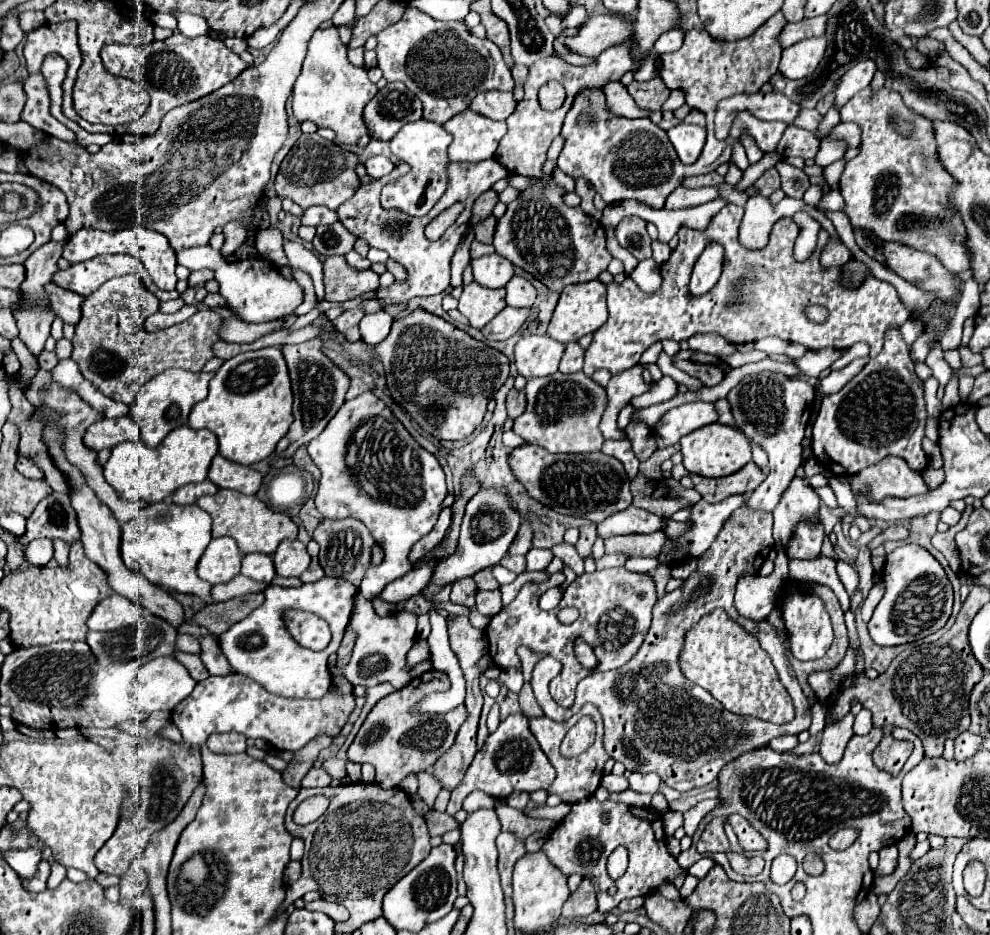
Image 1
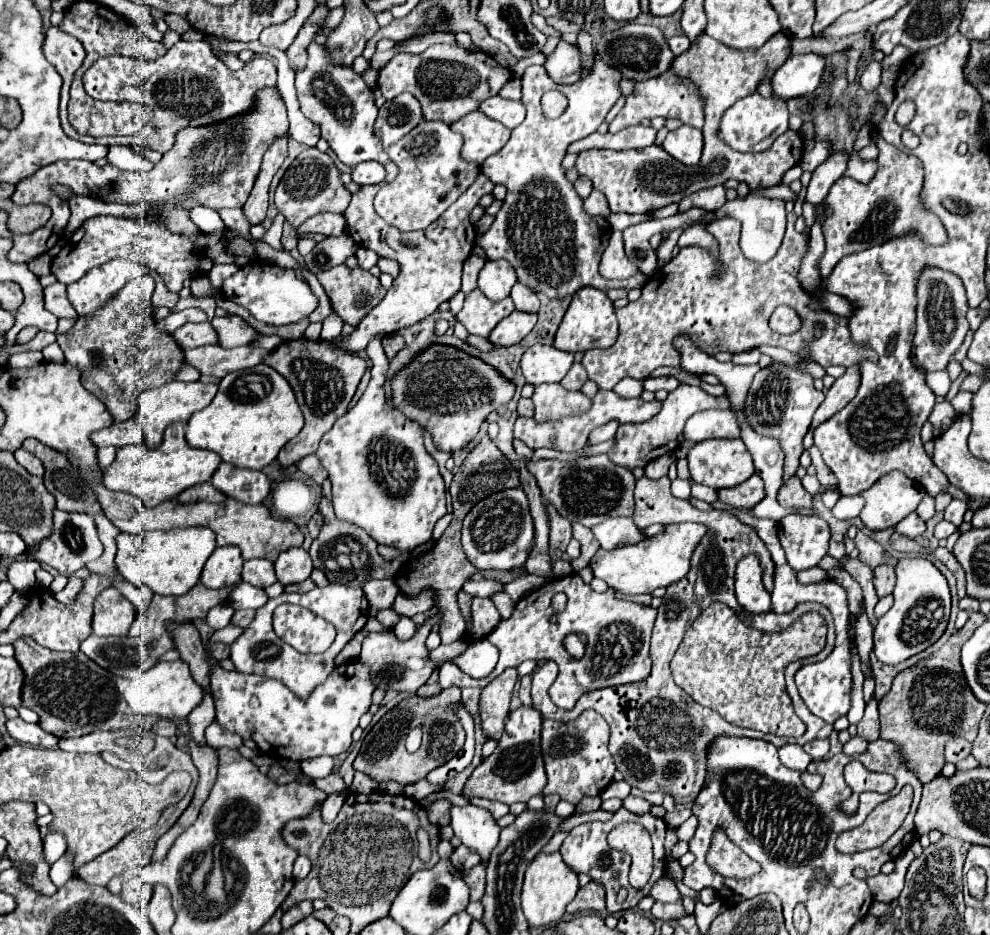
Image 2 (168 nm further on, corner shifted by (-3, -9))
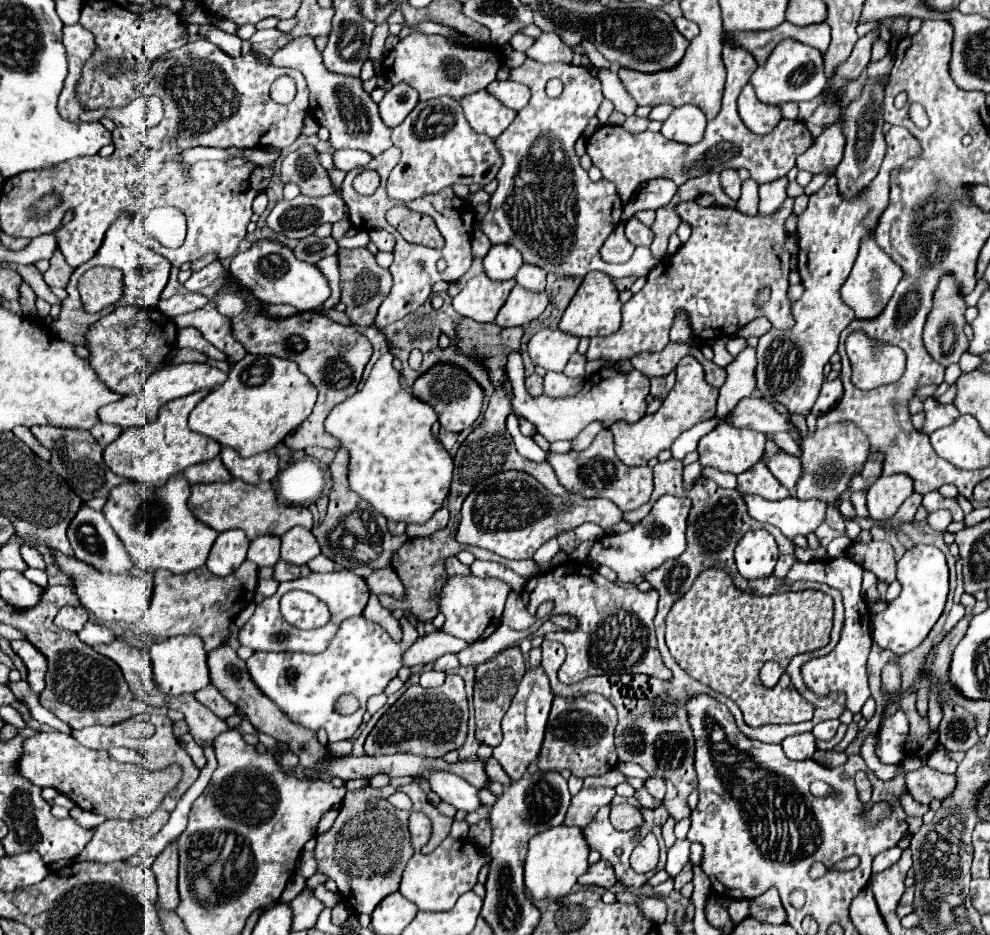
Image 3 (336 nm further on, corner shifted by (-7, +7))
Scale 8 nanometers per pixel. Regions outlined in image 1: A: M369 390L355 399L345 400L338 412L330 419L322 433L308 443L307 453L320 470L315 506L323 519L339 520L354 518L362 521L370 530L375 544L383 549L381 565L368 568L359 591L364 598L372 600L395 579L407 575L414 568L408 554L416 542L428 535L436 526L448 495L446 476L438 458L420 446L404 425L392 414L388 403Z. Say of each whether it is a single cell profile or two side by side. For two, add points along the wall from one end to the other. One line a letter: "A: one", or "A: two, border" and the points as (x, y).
A: one

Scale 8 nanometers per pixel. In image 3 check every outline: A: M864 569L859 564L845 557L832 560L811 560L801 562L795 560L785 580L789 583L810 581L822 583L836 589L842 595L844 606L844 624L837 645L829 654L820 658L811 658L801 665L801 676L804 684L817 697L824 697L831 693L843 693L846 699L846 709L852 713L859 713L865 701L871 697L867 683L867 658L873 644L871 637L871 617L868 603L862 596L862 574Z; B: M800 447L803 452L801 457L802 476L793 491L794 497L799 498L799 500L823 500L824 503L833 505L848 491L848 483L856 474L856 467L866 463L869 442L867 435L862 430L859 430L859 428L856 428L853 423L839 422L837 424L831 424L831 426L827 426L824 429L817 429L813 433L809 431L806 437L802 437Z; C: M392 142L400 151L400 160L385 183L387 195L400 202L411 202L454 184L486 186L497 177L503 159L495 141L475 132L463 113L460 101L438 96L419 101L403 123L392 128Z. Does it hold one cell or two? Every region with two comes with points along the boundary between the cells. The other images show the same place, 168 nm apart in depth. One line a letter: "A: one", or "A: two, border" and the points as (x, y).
A: one
B: one
C: one

